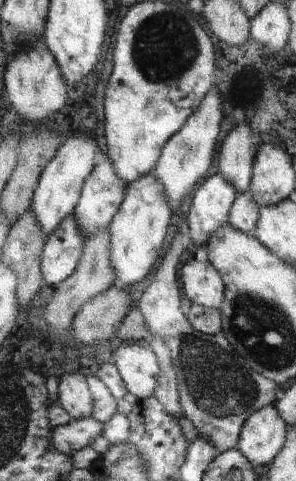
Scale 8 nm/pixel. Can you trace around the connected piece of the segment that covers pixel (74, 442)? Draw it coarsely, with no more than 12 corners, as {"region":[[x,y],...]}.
{"region":[[95,418],[72,420],[54,428],[61,453],[89,447],[104,435],[106,424]]}

